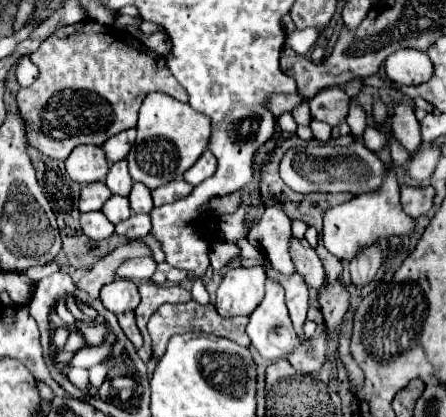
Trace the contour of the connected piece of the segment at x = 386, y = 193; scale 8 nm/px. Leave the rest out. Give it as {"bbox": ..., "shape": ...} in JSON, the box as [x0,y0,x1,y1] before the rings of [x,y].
{"bbox":[323,165,415,261],"shape":[[[393,165],[385,167],[383,185],[373,193],[363,193],[353,197],[351,201],[327,209],[323,215],[323,243],[325,247],[343,261],[355,259],[355,255],[381,241],[387,235],[411,235],[415,231],[415,219],[403,213],[399,203],[399,183]]]}

